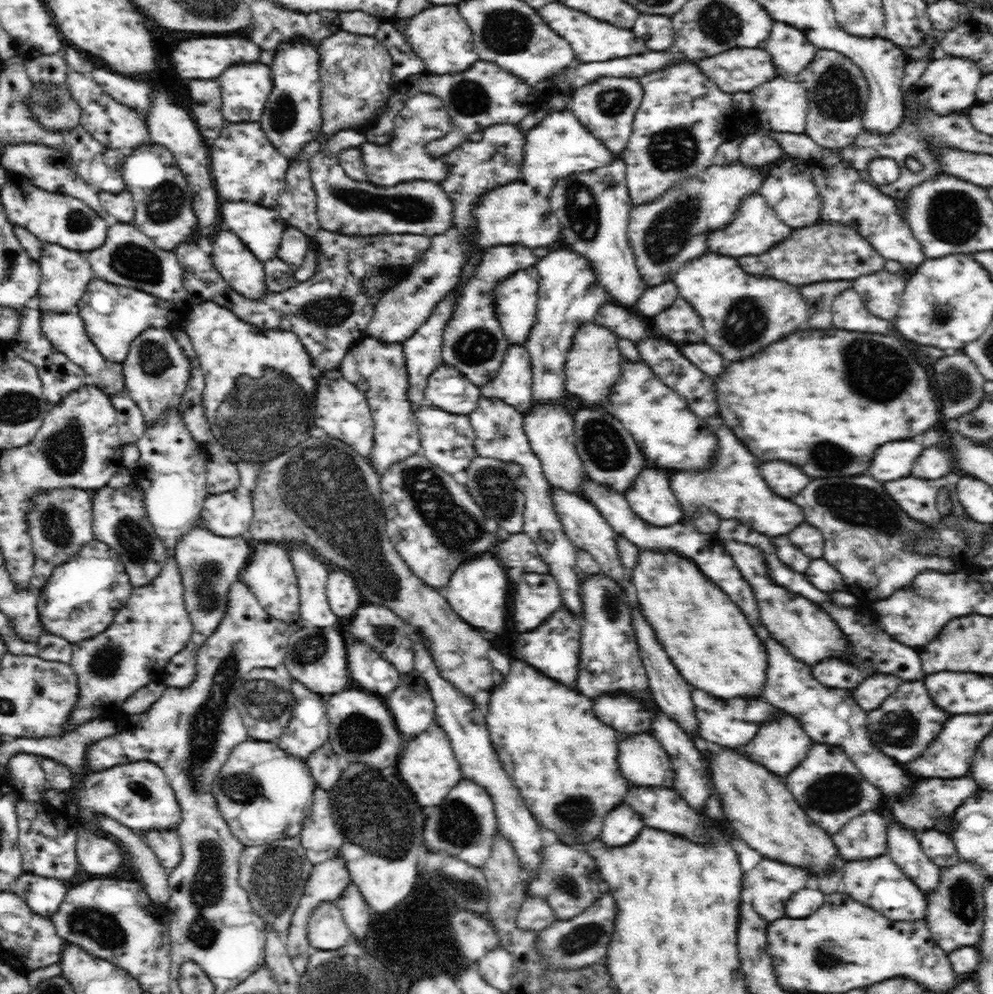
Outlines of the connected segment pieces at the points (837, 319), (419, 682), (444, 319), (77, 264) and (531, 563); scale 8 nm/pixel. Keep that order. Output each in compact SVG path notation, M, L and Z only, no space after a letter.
M852 288L844 290L844 294L840 294L834 300L831 316L834 316L833 326L844 328L844 330L854 330L854 332L886 334L895 325L893 321L878 320L874 314L870 314L870 310L862 304L862 298Z
M416 669L401 674L400 684L385 701L405 740L422 734L435 723L435 704L429 686Z
M459 287L452 291L440 300L440 303L436 308L427 322L424 322L420 329L414 333L410 338L407 338L402 342L403 352L407 363L406 370L408 373L408 399L410 399L410 405L412 405L412 411L416 412L427 405L425 400L425 390L428 384L428 378L438 366L442 365L442 345L443 345L443 334L444 328L447 323L451 320L452 310L455 308L455 296L456 291Z
M43 242L37 261L41 270L41 285L37 293L40 313L78 313L77 305L80 298L84 295L90 280L94 278L89 260L81 252Z
M524 532L512 534L506 542L500 542L498 544L498 558L500 558L502 564L506 564L510 568L520 568L520 572L540 574L548 574L550 572L546 561L543 560L537 550L537 544Z

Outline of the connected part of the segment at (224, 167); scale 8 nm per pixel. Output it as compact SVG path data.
M226 122L219 133L210 146L210 168L218 194L224 200L246 200L275 208L286 186L289 160L269 141L259 122Z

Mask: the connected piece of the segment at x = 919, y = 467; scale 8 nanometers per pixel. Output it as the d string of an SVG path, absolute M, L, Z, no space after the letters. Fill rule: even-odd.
M926 448L918 456L918 462L914 462L912 476L936 480L936 478L942 478L950 472L956 472L954 470L956 460L952 460L952 458L956 458L953 452L946 452L946 450L940 450L940 448Z

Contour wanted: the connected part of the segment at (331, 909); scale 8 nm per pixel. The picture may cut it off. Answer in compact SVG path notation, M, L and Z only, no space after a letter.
M322 902L309 918L307 939L316 950L336 950L352 938L353 934L335 902Z

